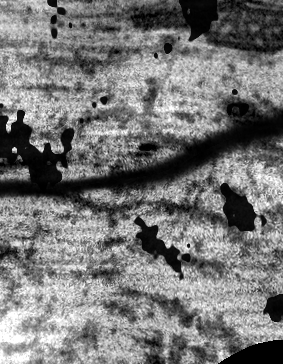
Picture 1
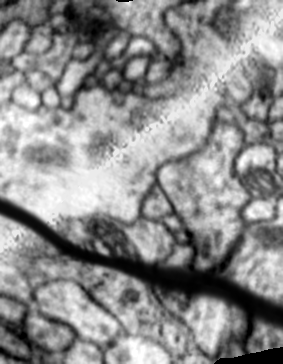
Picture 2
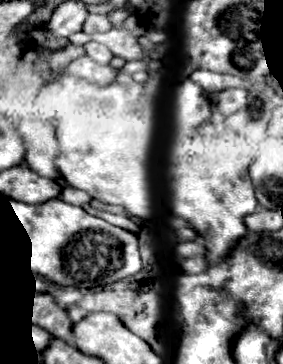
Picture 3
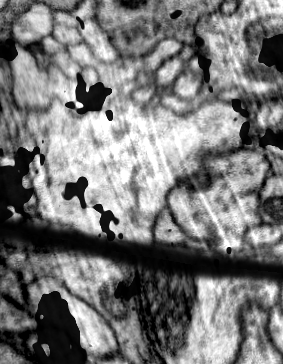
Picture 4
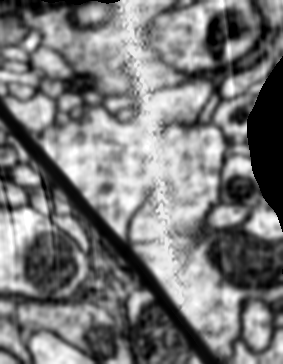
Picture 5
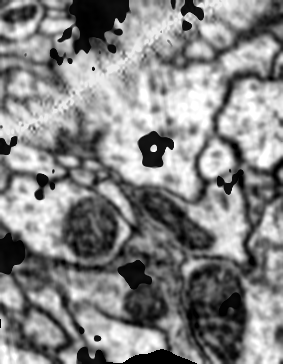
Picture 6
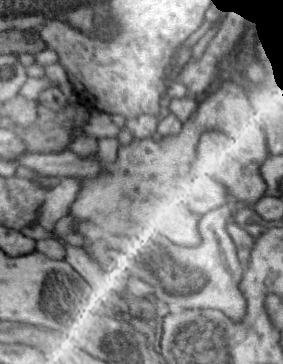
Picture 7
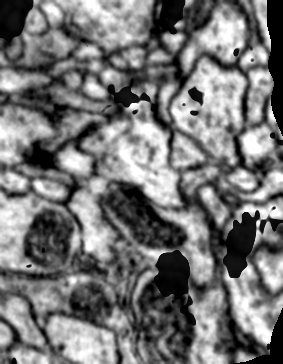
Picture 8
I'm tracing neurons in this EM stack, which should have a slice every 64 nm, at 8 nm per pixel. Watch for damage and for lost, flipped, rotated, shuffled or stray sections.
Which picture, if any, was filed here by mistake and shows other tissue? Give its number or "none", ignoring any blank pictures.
1

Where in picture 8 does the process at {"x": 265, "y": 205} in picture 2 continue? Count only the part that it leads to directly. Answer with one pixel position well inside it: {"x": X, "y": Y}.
{"x": 246, "y": 181}

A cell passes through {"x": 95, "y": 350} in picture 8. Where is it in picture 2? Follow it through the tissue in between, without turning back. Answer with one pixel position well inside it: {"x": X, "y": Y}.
{"x": 65, "y": 301}

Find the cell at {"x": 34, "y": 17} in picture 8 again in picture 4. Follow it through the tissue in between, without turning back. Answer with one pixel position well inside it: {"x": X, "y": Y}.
{"x": 71, "y": 67}

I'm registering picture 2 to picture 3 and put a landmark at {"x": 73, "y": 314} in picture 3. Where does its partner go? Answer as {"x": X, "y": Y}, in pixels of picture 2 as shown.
{"x": 36, "y": 285}

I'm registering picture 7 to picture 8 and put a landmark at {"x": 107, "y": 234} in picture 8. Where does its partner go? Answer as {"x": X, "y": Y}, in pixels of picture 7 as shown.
{"x": 129, "y": 281}

